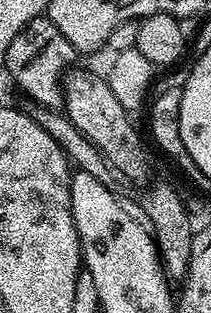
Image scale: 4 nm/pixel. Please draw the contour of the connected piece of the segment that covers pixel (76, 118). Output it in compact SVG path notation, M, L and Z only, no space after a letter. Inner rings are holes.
M66 70L63 79L65 105L63 113L71 124L92 142L122 179L130 178L133 182L145 182L149 178L149 162L141 151L141 138L133 127L130 111L119 104L119 96L109 87L108 77L92 74L89 70Z

